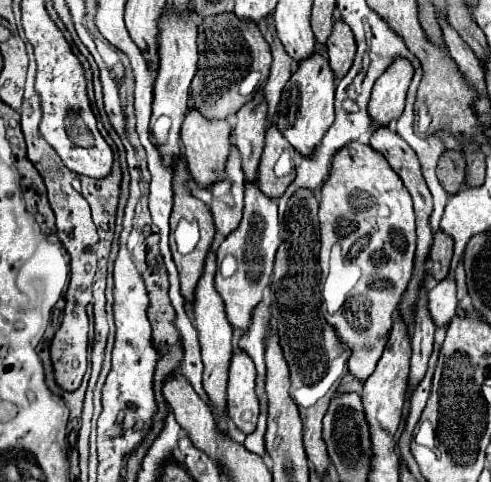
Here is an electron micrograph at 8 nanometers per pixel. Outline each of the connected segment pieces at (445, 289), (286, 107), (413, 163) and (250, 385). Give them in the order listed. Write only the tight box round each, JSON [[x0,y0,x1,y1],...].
[[428,276,458,324],[276,52,336,154],[370,126,432,324],[228,350,258,434]]

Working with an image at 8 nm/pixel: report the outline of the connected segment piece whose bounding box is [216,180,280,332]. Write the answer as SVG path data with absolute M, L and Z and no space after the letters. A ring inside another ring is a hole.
M246 182L244 184L244 212L242 212L242 220L238 224L236 230L232 230L228 234L228 238L222 240L220 248L218 248L218 264L226 258L226 256L234 256L238 262L238 268L232 276L222 276L220 270L216 272L216 290L222 296L224 304L226 304L226 314L228 320L234 328L238 330L246 330L250 324L250 312L254 310L254 306L262 300L262 292L264 288L270 284L270 276L272 276L272 264L274 264L274 254L280 246L280 224L278 224L278 206L276 200L266 196L258 182Z

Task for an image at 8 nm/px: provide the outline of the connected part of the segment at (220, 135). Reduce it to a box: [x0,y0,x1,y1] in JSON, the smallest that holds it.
[180,106,232,186]

